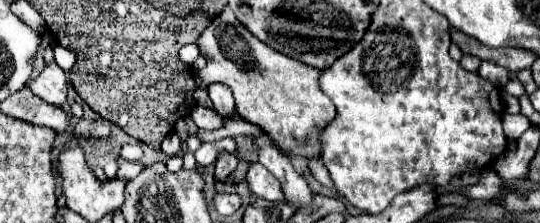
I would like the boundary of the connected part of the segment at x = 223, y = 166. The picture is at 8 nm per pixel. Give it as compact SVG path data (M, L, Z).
M223 152L223 154L217 158L217 162L215 162L215 180L225 182L225 180L227 180L227 178L233 174L233 170L235 170L237 162L239 162L237 154Z

